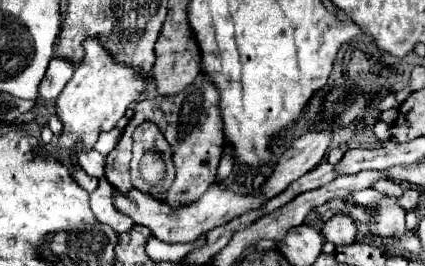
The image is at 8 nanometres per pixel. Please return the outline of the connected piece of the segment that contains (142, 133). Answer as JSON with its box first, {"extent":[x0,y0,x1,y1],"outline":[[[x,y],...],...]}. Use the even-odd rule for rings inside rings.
{"extent":[131,122,171,180],"outline":[[[143,122],[133,132],[133,140],[135,142],[133,142],[133,160],[131,160],[131,180],[139,180],[139,162],[149,150],[157,152],[159,158],[165,162],[165,166],[171,170],[171,148],[155,124]]]}

